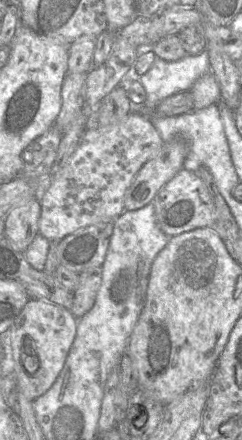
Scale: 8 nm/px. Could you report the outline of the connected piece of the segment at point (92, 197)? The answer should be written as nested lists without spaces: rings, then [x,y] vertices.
[[[130,112],[114,125],[87,129],[75,152],[40,197],[40,235],[60,241],[81,228],[114,221],[125,211],[125,193],[135,176],[163,144],[151,118],[137,112]]]

